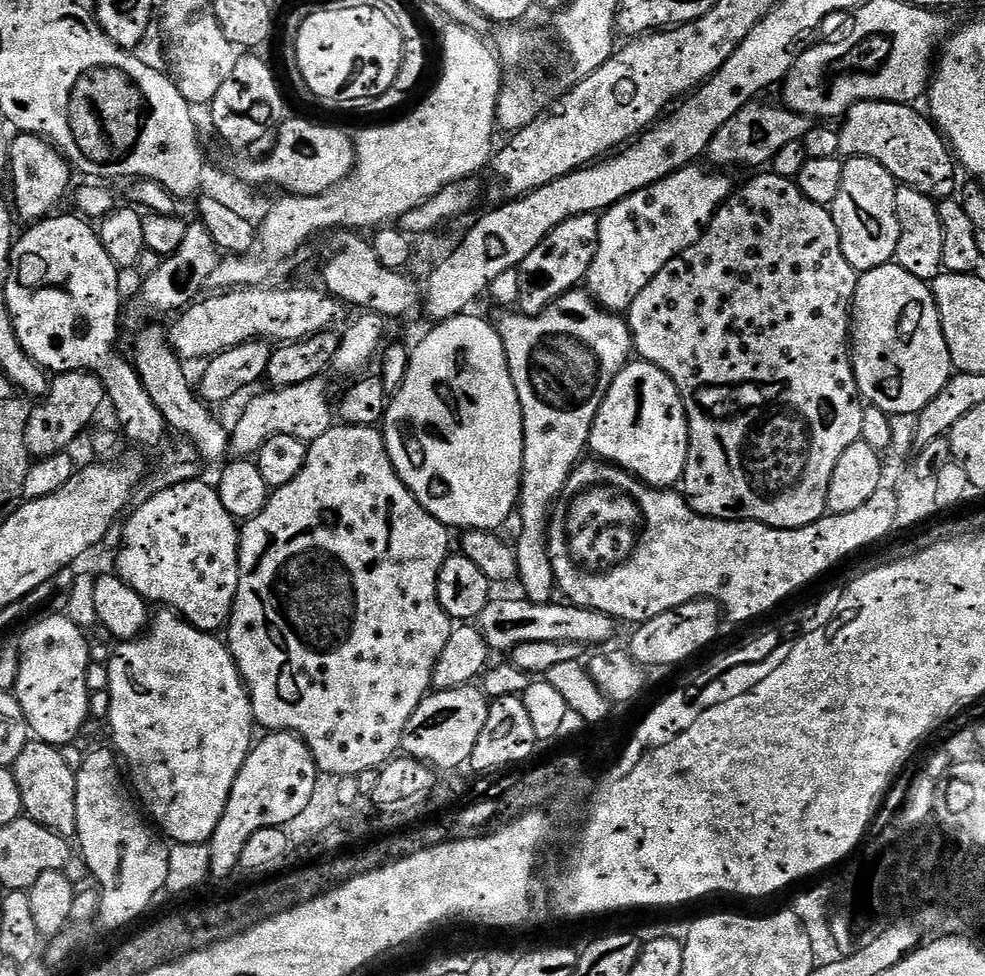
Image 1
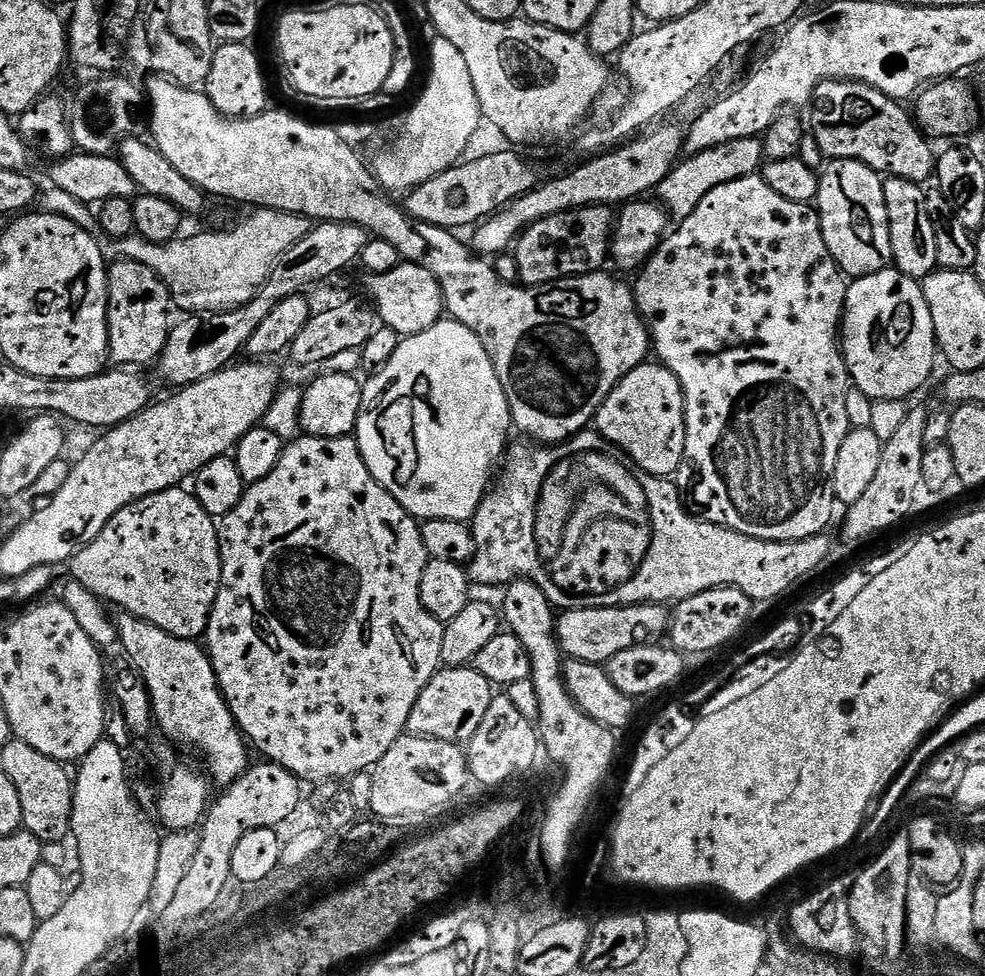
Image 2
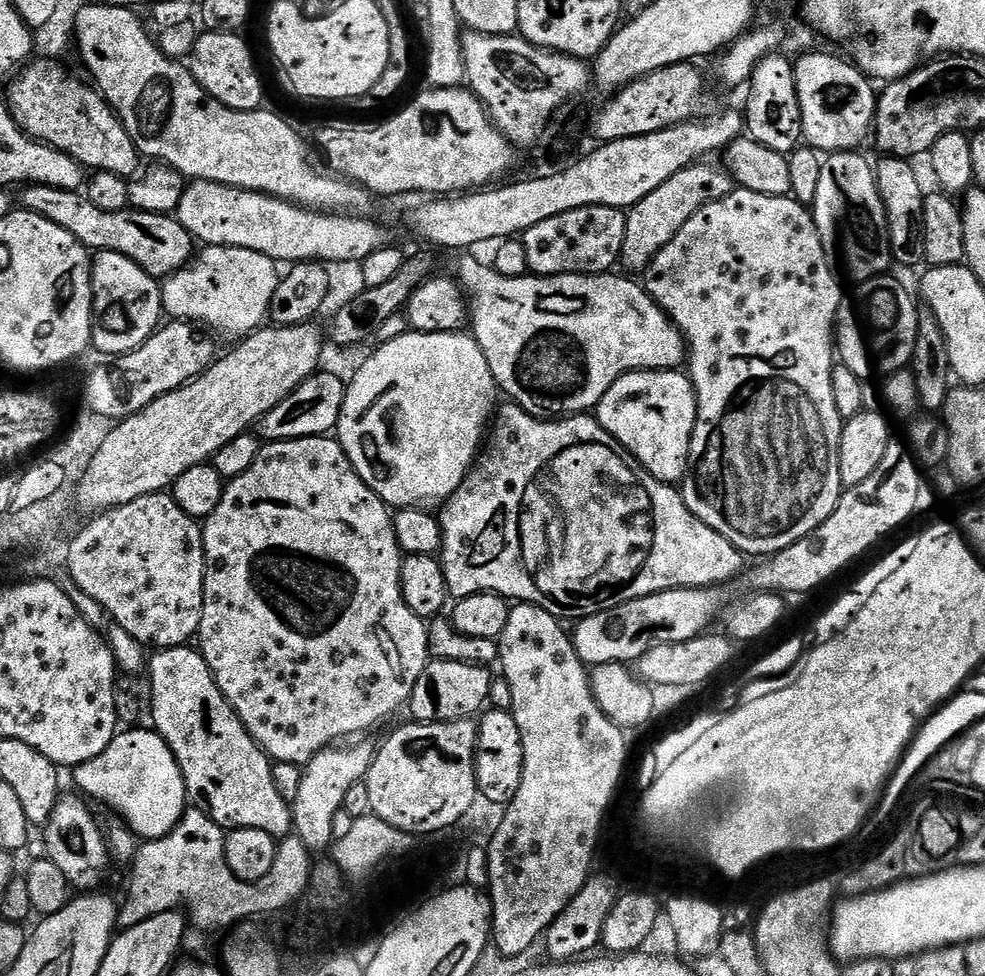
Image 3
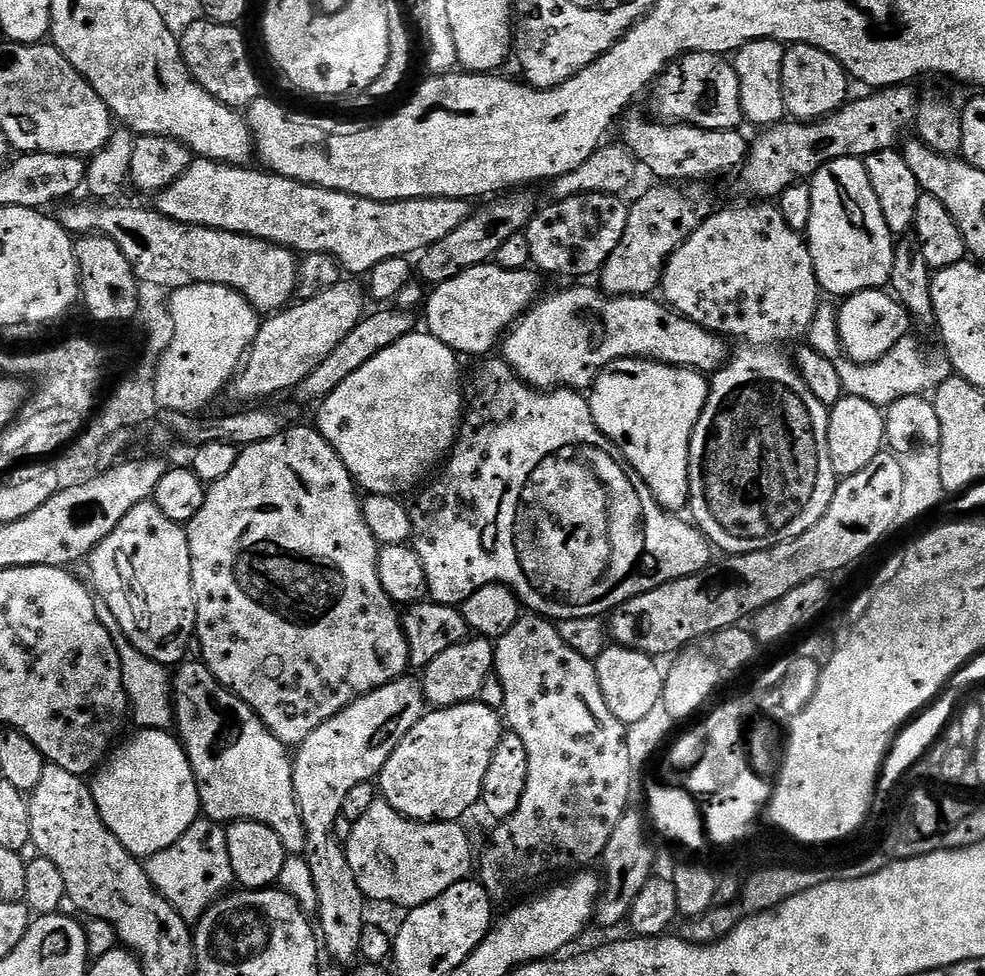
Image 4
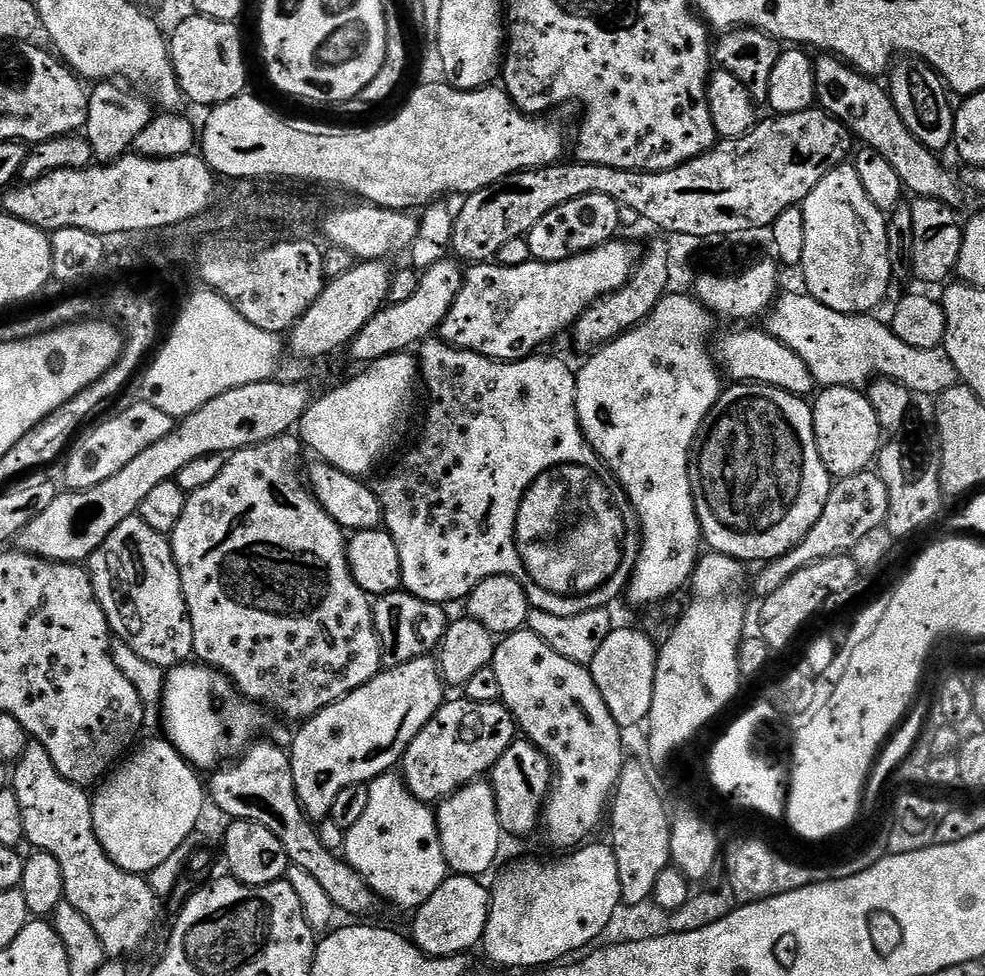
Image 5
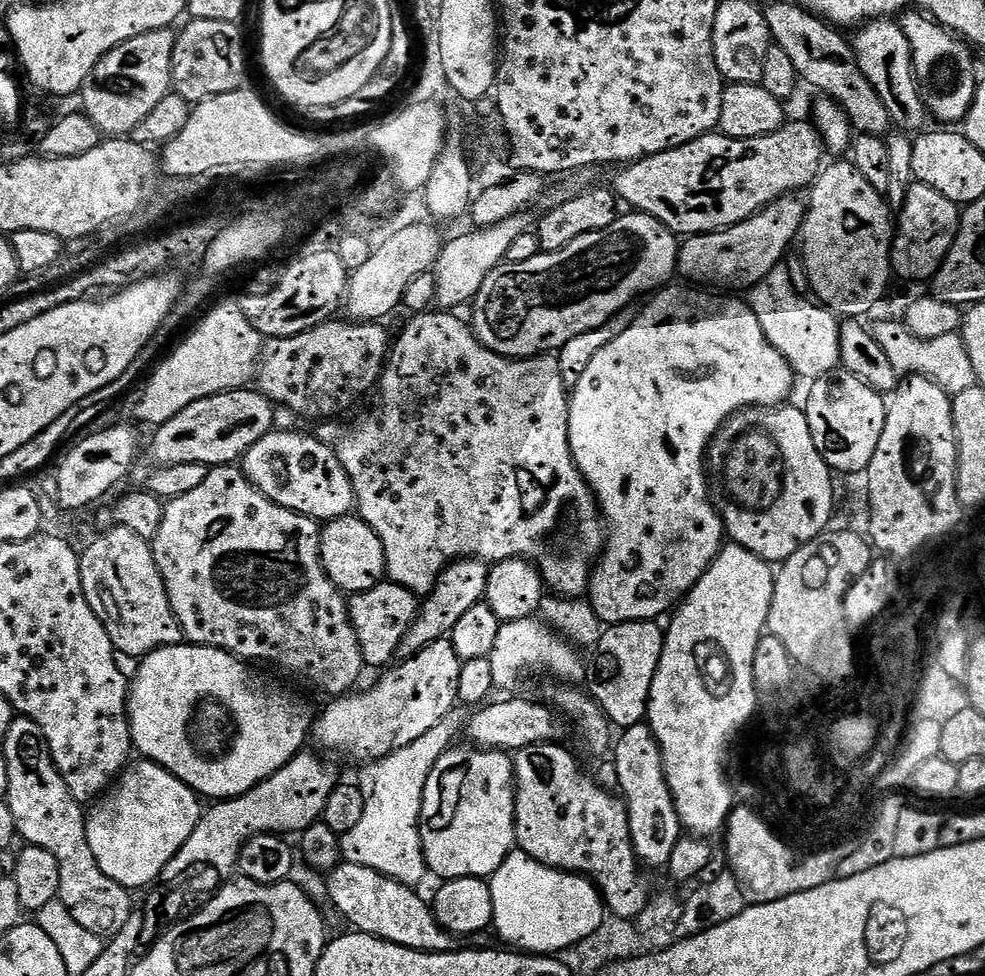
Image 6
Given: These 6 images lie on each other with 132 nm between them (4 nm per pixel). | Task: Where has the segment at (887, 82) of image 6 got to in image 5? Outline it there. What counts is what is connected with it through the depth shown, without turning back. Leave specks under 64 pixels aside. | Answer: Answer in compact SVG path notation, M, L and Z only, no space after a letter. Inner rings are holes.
M900 58L891 65L892 88L890 95L904 125L918 138L921 144L933 152L943 153L943 148L953 143L952 127L956 121L954 104L948 101L949 89L939 74L922 60Z

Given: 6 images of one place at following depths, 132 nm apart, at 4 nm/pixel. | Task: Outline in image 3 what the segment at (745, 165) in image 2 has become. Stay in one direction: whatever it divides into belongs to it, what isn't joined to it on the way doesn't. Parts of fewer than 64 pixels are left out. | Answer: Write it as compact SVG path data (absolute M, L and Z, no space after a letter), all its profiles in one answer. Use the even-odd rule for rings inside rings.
M697 162L688 168L678 170L674 178L666 178L658 190L646 194L642 202L627 209L626 238L622 242L620 260L628 268L633 268L636 274L643 273L648 263L690 222L690 218L709 200L720 200L726 194L734 191L734 181L723 167L715 168L710 162Z

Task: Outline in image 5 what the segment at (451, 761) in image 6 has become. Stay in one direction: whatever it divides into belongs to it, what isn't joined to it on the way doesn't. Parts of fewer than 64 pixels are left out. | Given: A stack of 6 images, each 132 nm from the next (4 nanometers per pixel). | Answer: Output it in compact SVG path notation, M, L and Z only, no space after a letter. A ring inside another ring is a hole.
M473 782L459 788L439 801L436 829L440 832L442 850L453 873L462 876L483 877L483 872L496 860L500 852L502 829L496 813L496 792L488 782Z

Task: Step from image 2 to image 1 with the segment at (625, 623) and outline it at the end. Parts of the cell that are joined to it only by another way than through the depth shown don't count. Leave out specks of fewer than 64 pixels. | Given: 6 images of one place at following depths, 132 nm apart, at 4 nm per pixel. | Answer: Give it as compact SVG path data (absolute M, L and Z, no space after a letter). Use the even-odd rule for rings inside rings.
M523 598L517 600L489 599L486 610L482 610L478 627L486 638L489 649L511 650L526 642L574 642L581 646L604 646L615 634L618 622L613 616L593 608L578 608L567 602L535 604Z

